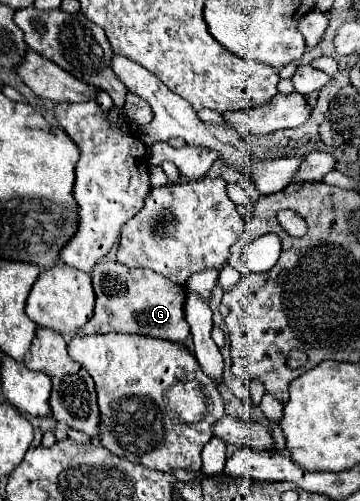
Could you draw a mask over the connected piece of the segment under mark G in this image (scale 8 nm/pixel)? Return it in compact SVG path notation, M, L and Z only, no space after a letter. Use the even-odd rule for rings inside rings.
M97 262L91 272L91 278L97 296L95 314L81 328L81 334L127 332L163 338L171 342L187 340L189 324L183 312L187 292L181 284L159 276L149 268L127 268L119 262Z

